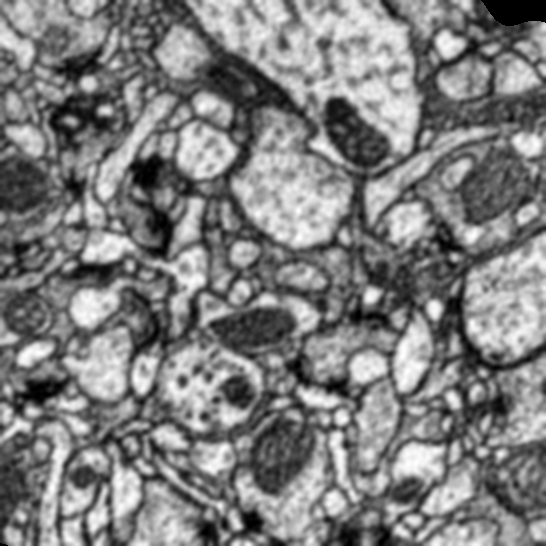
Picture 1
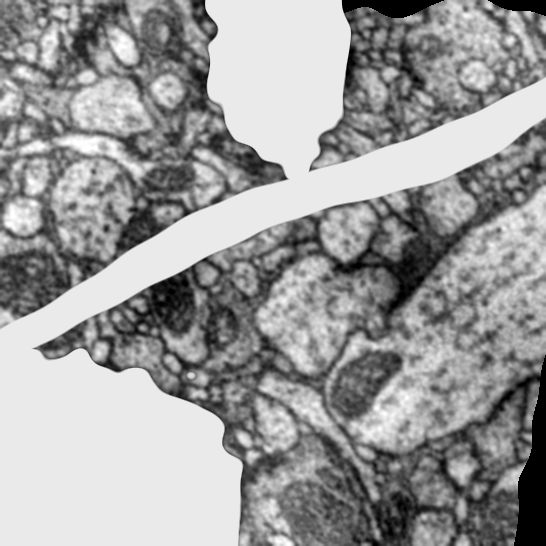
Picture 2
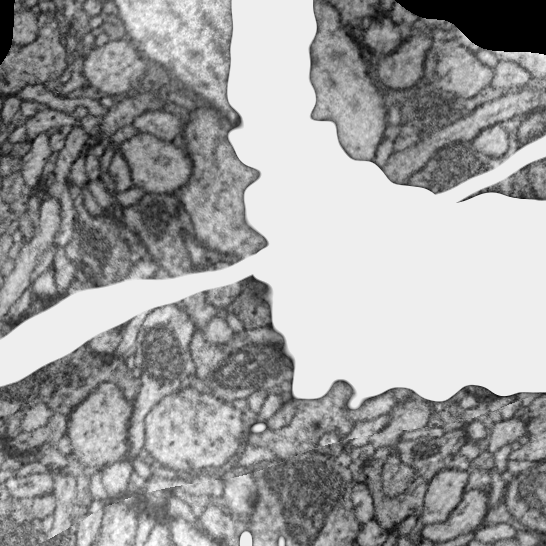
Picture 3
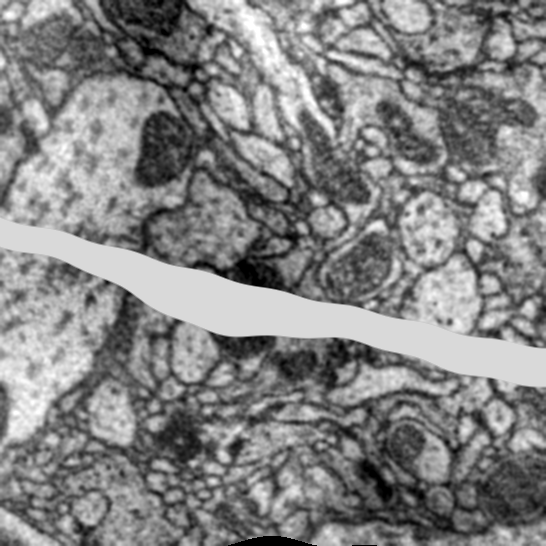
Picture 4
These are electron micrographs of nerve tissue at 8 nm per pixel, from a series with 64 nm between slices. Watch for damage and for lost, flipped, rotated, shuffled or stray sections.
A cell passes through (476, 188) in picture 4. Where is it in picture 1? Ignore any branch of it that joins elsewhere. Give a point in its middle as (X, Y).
(215, 458)

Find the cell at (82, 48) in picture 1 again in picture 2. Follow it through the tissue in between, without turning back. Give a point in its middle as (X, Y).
(457, 28)

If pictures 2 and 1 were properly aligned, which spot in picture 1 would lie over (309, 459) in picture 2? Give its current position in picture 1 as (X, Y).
(435, 195)

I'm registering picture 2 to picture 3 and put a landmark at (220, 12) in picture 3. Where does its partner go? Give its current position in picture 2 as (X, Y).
(493, 305)

